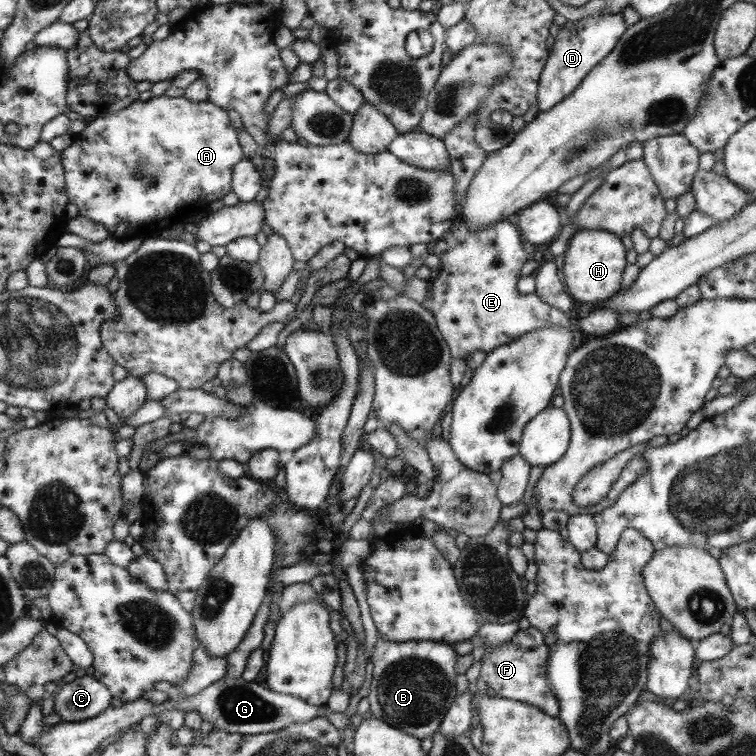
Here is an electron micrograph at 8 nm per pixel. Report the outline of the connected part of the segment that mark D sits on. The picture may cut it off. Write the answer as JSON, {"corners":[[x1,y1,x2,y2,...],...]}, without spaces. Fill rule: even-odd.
{"corners":[[622,13,602,14,586,17,582,21,568,21,560,27,555,43,550,49,550,58,546,63,545,71,542,72,541,88,538,91,539,112,551,110,570,96,581,86,586,75,613,51,627,30,622,16]]}

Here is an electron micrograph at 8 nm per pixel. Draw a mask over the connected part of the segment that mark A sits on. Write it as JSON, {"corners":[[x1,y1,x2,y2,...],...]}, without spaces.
{"corners":[[164,94,153,96,147,101,138,100,118,112,112,112,108,116,95,120,89,120,87,128,75,135,75,143,63,152,71,202,79,207,81,216,94,220,94,222,105,224,109,228,112,237,122,240,160,237,161,232,173,227,176,220,180,222,180,218,184,218,184,216,208,211,208,206,212,202,222,200,226,194,230,194,233,191,233,168,242,160,242,148,240,148,240,144,236,140,235,126,230,124,230,120,228,120,229,114,226,114,226,111,226,109,212,104,209,100,197,103,186,100,183,96,167,97]]}

